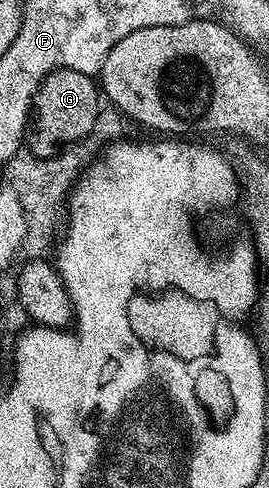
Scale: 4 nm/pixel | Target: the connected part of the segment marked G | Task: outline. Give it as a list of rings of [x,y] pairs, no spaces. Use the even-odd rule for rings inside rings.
[[[55,70],[47,74],[37,88],[35,101],[31,104],[29,129],[25,134],[25,146],[38,158],[47,159],[81,141],[93,128],[101,107],[101,90],[90,74],[77,70]]]

